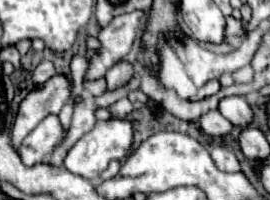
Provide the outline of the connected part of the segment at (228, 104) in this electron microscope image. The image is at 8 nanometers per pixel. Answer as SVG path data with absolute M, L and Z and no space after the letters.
M223 97L219 101L219 113L237 127L247 127L253 119L253 111L243 97Z

